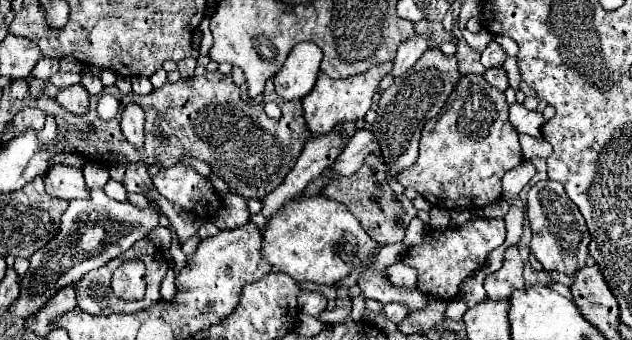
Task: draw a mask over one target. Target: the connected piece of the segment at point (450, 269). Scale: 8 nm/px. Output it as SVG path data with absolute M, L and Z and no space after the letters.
M468 220L460 228L448 228L448 230L428 230L424 234L424 240L418 246L412 246L406 250L402 260L418 270L418 290L442 298L446 302L453 301L458 292L460 284L474 272L480 270L486 262L486 256L490 250L504 244L506 228L504 220Z

